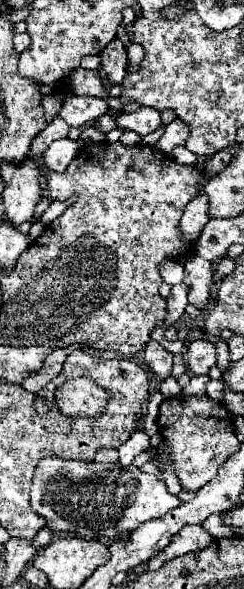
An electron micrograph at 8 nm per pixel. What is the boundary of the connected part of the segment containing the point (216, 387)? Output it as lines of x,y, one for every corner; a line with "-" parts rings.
209,380
209,384
207,384
207,396
211,398
211,400
215,400
215,402
225,402
225,398
223,398
223,388
225,388
225,384
221,382
221,380

